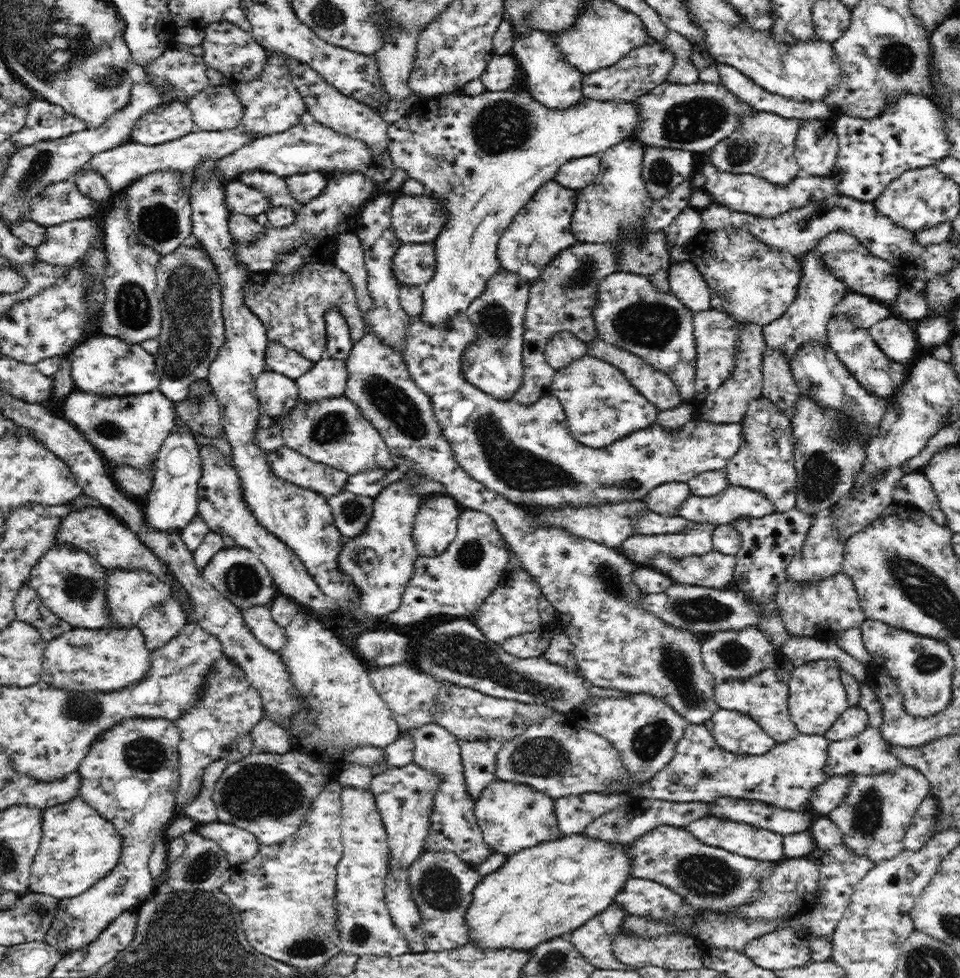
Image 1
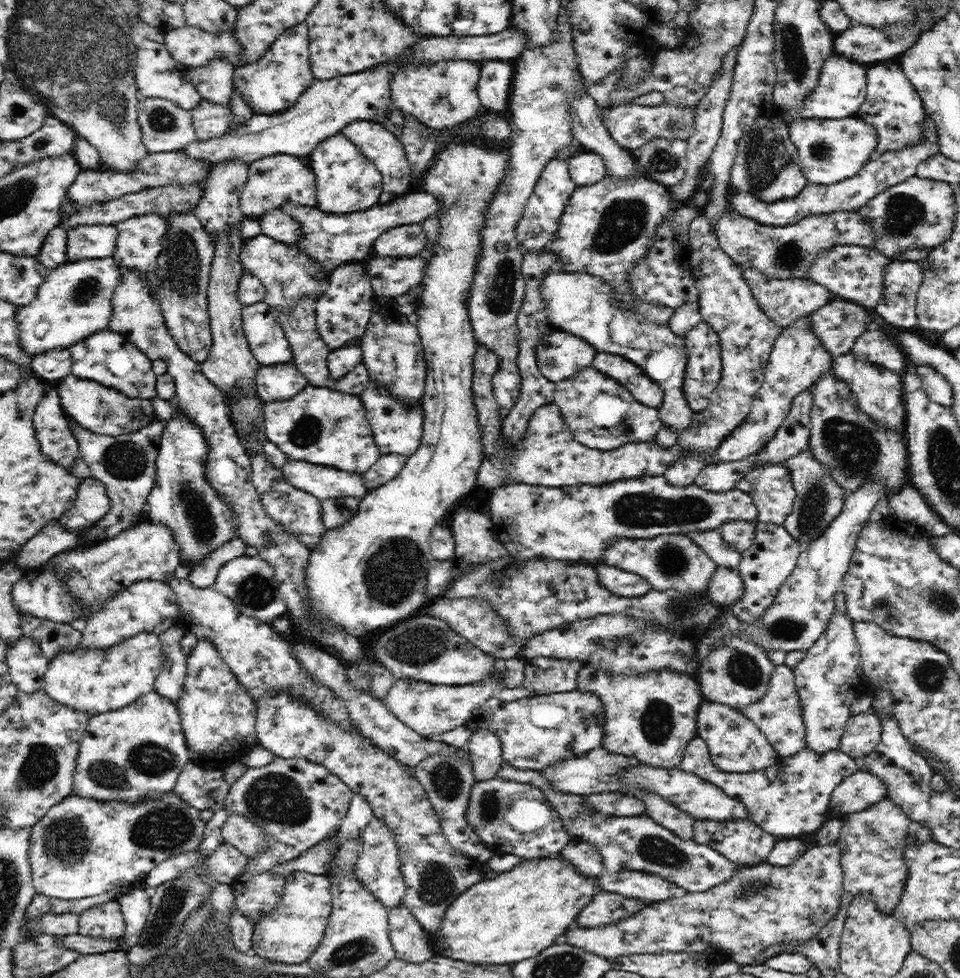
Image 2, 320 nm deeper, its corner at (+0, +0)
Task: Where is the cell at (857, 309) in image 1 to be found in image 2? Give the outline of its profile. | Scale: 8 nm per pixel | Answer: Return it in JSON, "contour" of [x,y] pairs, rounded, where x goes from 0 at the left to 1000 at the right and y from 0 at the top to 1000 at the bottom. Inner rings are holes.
{"contour":[[[874,304],[847,318],[845,326],[847,338],[869,365],[886,360],[892,347],[909,329],[901,313]]]}

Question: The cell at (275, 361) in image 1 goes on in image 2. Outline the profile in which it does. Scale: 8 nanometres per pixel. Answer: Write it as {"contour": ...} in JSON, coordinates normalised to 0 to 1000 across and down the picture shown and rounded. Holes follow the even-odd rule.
{"contour":[[[276,308],[255,312],[253,336],[263,363],[271,374],[306,373],[304,354],[290,335],[283,314]]]}

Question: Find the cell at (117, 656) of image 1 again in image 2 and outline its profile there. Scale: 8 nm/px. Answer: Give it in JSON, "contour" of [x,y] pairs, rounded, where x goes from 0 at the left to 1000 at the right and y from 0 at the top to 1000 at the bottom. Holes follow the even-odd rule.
{"contour":[[[145,647],[127,656],[121,656],[113,663],[92,663],[86,658],[65,665],[51,674],[50,683],[46,689],[45,704],[63,719],[77,723],[79,726],[89,726],[96,731],[113,726],[121,726],[127,722],[138,720],[148,711],[161,706],[161,695],[169,681],[169,666],[166,651],[159,647]]]}

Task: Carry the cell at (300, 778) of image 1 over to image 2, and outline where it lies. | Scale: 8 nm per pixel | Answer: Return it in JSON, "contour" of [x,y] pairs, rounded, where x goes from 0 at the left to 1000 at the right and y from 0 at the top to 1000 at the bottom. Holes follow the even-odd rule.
{"contour":[[[286,773],[275,783],[257,783],[234,816],[238,832],[256,835],[274,850],[276,865],[259,877],[258,891],[281,891],[318,873],[344,849],[355,846],[367,808],[336,780],[319,774]]]}

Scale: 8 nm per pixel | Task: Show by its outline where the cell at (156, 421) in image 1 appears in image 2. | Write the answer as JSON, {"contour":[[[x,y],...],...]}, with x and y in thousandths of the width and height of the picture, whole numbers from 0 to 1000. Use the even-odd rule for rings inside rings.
{"contour":[[[75,382],[57,394],[63,401],[65,415],[71,427],[76,434],[95,443],[116,447],[134,445],[152,440],[164,429],[163,417],[158,407],[135,407],[123,399]]]}

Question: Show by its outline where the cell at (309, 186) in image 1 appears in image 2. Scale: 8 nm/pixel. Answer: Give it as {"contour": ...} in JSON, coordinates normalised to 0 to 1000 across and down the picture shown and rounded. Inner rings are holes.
{"contour":[[[300,157],[272,162],[259,170],[258,184],[251,196],[250,213],[254,221],[269,224],[275,215],[288,213],[298,204],[315,211],[328,211],[329,179],[320,163]]]}

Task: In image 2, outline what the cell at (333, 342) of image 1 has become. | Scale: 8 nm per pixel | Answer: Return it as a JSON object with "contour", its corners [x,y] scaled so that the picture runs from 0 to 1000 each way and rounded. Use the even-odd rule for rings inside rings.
{"contour":[[[367,269],[350,274],[343,282],[338,301],[328,309],[330,336],[344,359],[373,352],[379,342],[388,315],[386,282],[377,269]]]}

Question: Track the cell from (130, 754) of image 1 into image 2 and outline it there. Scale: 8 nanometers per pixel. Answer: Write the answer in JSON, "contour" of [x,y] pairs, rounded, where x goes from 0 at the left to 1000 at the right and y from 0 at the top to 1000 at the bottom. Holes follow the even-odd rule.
{"contour":[[[161,706],[148,711],[138,720],[97,731],[88,749],[76,796],[76,812],[101,819],[119,819],[143,823],[167,818],[180,810],[189,785],[198,777],[183,718]]]}

